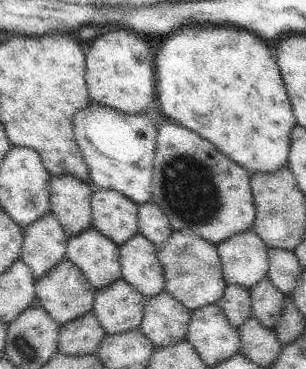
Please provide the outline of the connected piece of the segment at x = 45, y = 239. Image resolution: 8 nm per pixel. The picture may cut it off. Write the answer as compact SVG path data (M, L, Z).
M51 211L23 231L20 258L32 270L35 280L48 274L65 259L68 236Z

